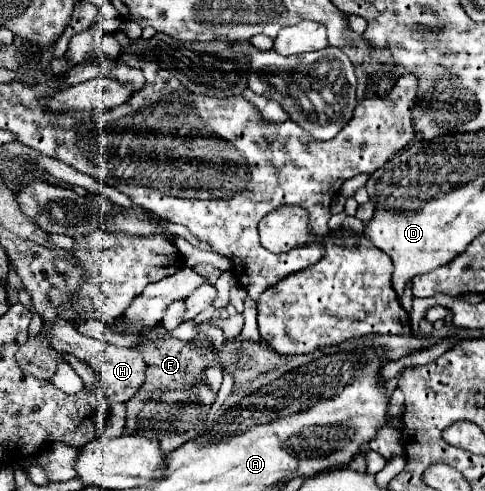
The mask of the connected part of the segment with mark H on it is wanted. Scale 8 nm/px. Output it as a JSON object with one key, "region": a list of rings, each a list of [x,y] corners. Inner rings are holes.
{"region":[[[63,319],[55,321],[55,325],[49,333],[49,339],[51,339],[51,345],[55,349],[77,355],[81,361],[85,361],[93,367],[93,371],[97,375],[97,381],[99,381],[97,385],[103,387],[105,393],[107,393],[107,401],[105,401],[107,407],[111,407],[115,403],[125,403],[127,399],[131,399],[135,395],[135,391],[139,389],[139,385],[143,383],[143,379],[145,379],[145,363],[143,363],[143,359],[139,357],[139,353],[135,349],[119,349],[115,345],[85,337],[71,323],[67,323]]]}

